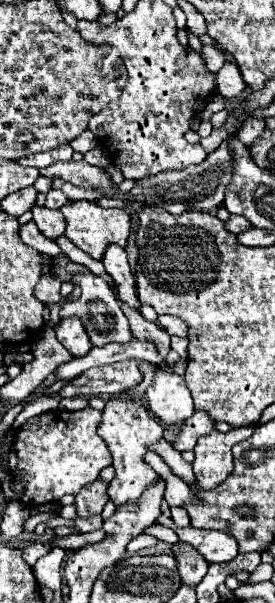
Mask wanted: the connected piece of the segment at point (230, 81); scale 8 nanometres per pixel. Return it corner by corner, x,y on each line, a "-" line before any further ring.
225,62
225,66
217,72
217,92
223,98
235,98
247,88
237,64

